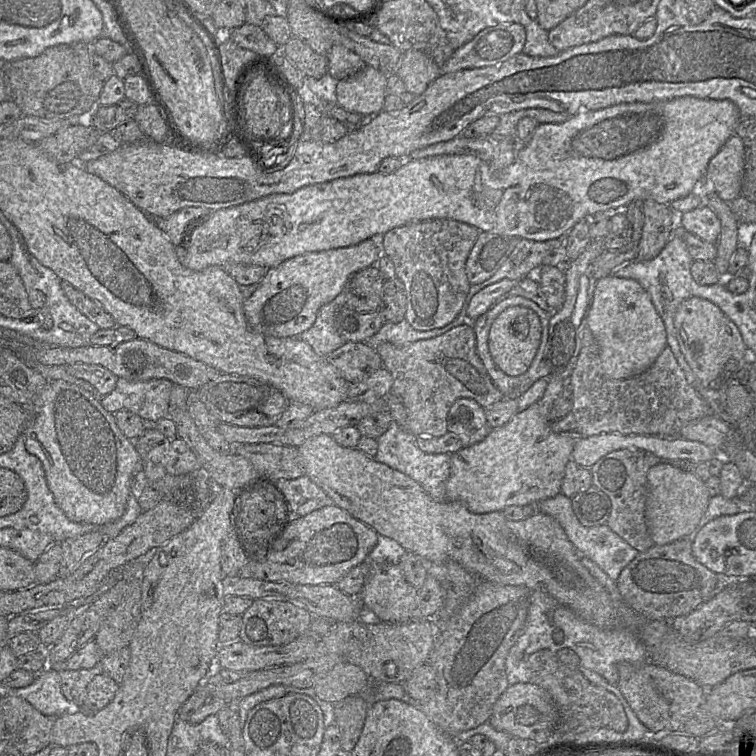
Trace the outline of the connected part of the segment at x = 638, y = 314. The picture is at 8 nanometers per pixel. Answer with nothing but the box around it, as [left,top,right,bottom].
[586,274,667,380]

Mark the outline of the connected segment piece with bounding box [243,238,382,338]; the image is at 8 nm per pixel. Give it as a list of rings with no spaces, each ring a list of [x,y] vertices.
[[[370,238],[353,246],[308,252],[268,268],[256,291],[243,302],[250,328],[267,336],[299,337],[314,324],[320,308],[345,289],[352,276],[376,265],[381,255],[381,245]]]

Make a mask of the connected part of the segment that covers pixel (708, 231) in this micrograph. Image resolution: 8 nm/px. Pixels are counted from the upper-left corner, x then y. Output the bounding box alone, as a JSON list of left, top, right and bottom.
[676,204,721,243]

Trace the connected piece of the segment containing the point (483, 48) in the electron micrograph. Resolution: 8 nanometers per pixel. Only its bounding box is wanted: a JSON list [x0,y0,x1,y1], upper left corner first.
[442,23,525,74]

